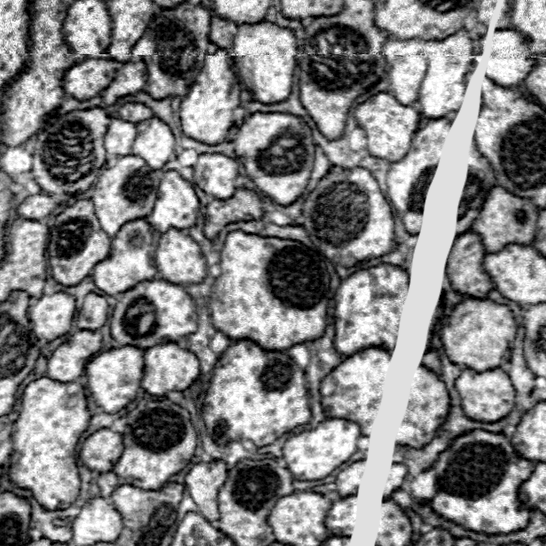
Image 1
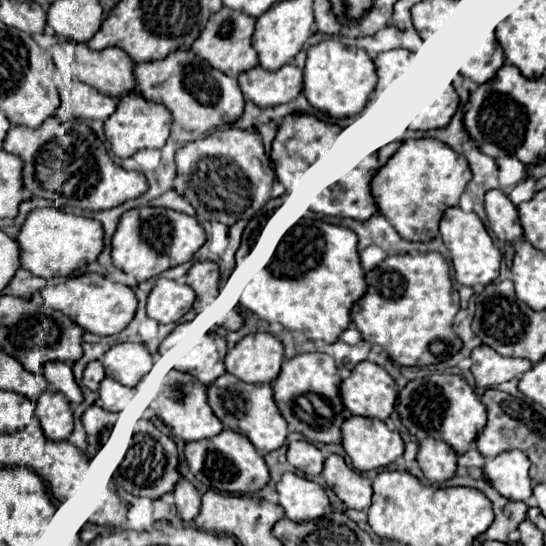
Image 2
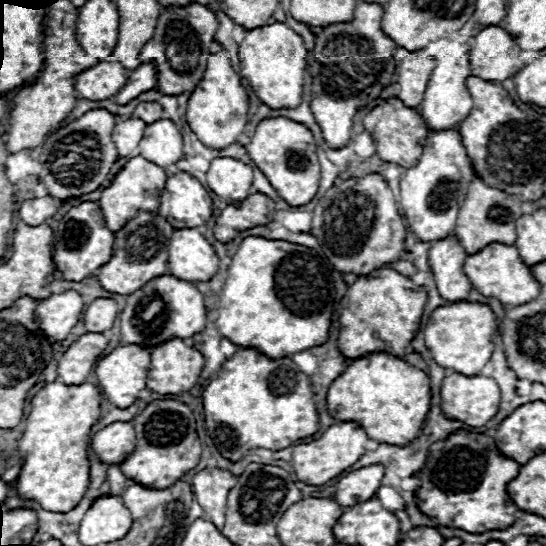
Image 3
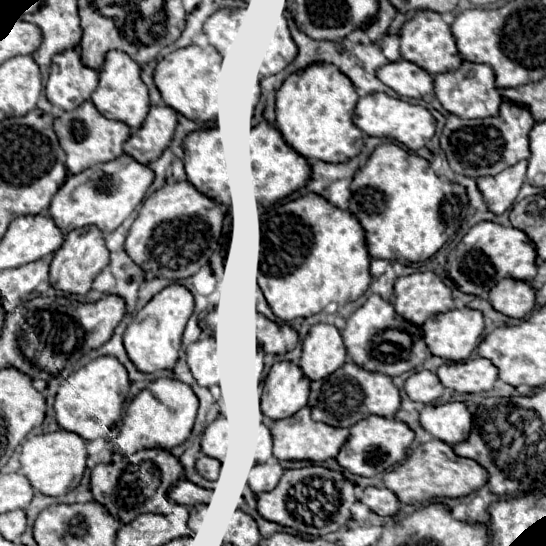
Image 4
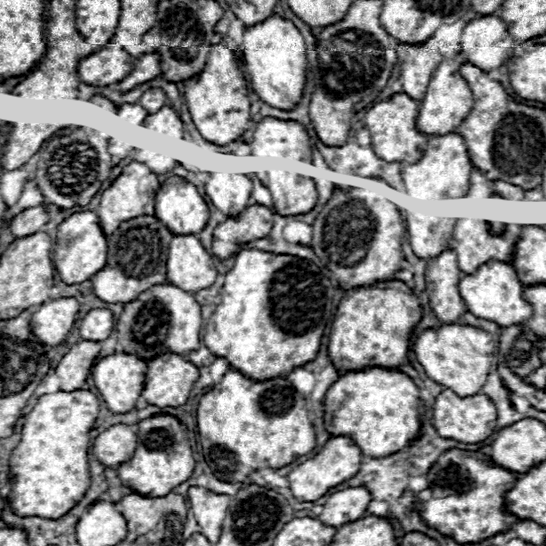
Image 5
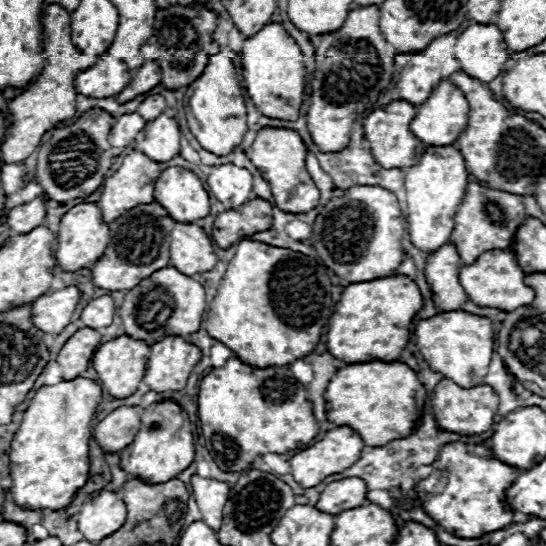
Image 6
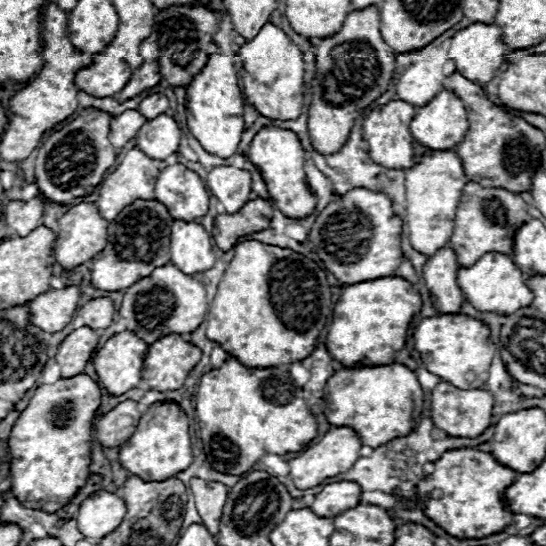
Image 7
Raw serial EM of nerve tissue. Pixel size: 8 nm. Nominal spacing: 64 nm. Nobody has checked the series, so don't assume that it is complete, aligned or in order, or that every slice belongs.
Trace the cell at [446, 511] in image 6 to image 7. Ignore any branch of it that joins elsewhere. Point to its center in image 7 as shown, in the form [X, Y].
[473, 483]

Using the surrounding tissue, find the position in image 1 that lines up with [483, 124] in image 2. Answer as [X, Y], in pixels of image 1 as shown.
[468, 452]

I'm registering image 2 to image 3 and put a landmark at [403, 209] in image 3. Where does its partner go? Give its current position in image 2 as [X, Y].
[214, 128]

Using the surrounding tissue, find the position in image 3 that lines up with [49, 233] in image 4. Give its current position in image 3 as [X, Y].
[438, 125]

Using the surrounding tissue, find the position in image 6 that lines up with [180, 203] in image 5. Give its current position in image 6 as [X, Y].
[182, 193]

